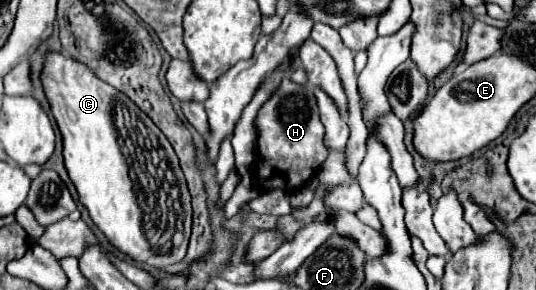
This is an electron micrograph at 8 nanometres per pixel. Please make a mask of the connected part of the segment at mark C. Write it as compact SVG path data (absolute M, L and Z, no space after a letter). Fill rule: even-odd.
M47 54L41 78L63 136L65 168L95 226L135 262L161 270L179 264L189 248L193 208L177 154L165 134L125 94L63 54ZM131 172L143 204L135 204Z

